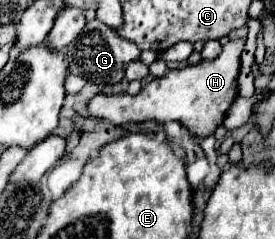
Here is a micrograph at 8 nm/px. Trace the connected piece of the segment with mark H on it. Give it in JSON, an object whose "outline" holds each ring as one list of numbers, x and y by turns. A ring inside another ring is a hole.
{"outline":[[229,40,223,46,223,52,213,62,199,62,197,66,185,66,181,70,169,70,163,78,149,82,137,96,129,94,115,94,105,96,99,94,89,102,87,116,97,120,109,120,113,124,127,124,127,122,179,122,185,126,193,138,207,138,211,136,221,124,237,98,239,86,239,70,241,70,241,54,245,50,245,40]]}

